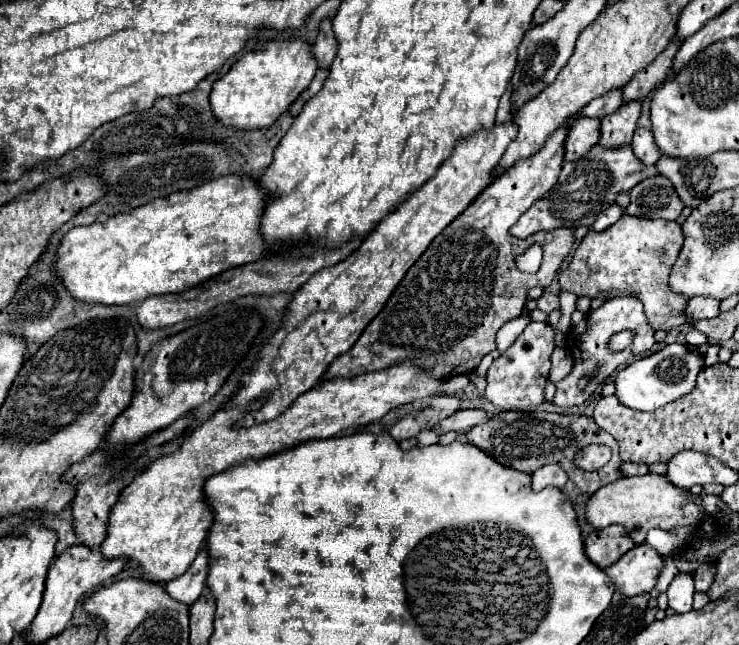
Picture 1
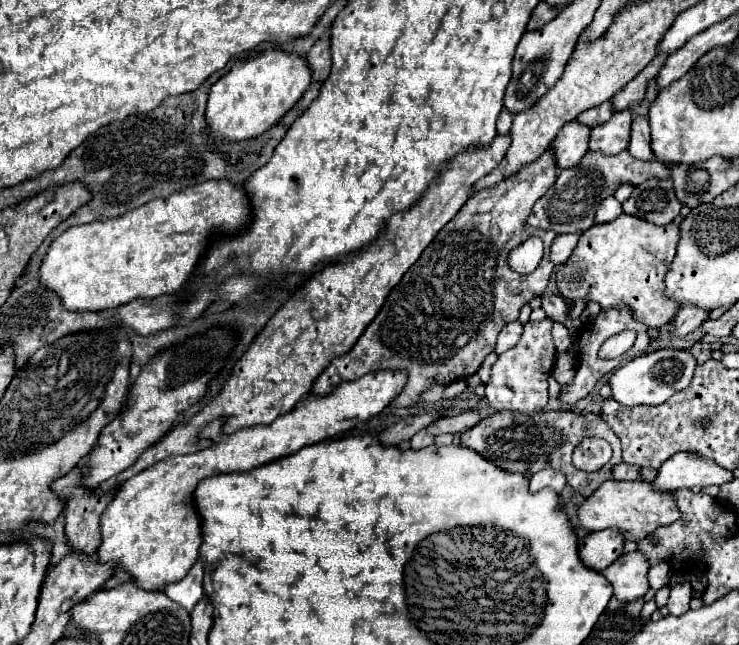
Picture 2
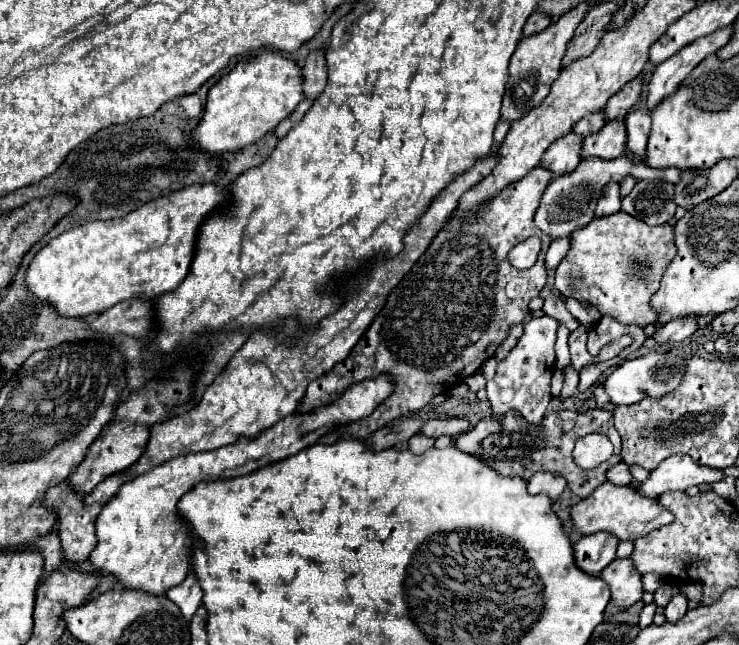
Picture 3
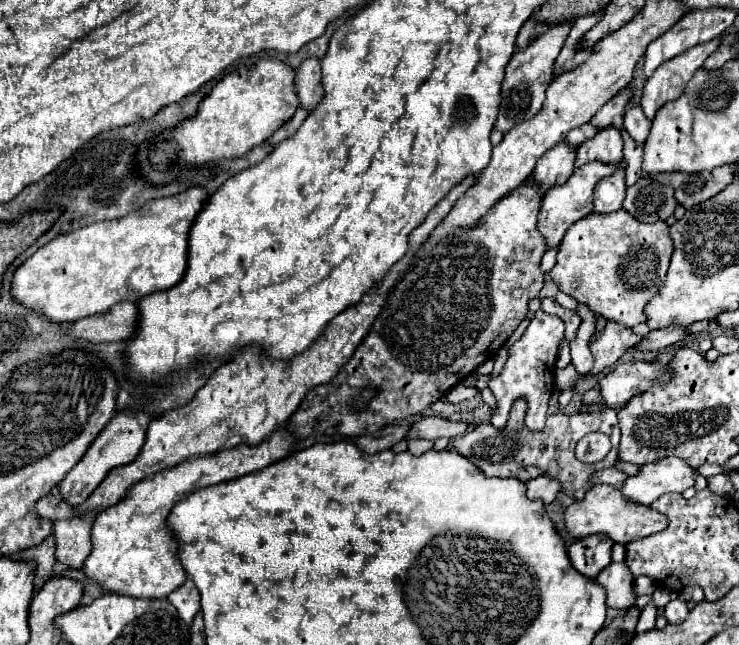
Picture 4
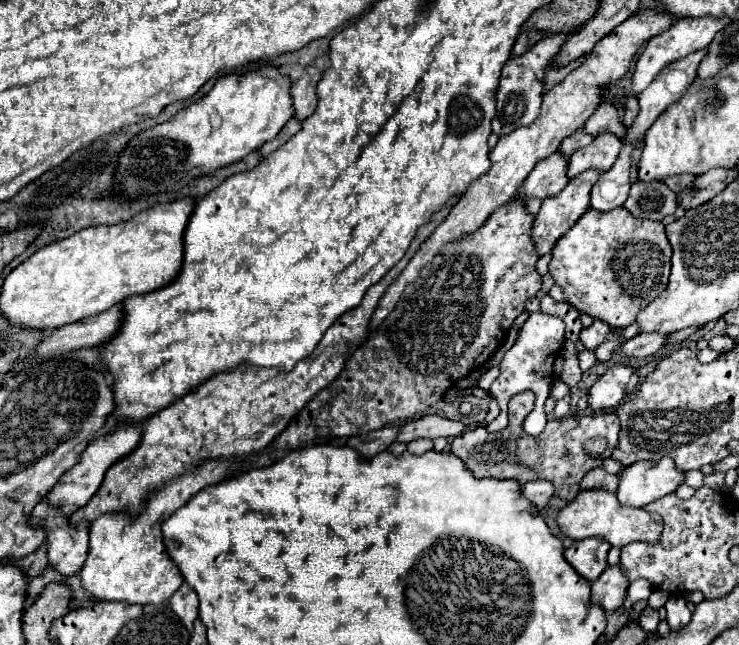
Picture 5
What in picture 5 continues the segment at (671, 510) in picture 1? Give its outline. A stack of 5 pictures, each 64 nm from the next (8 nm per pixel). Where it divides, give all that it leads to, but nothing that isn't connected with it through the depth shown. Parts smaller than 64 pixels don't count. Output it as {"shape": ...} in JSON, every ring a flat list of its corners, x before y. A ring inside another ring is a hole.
{"shape":[[596,488,596,490,584,490,578,494,578,498,574,502,570,502,568,506,564,506,558,514,558,524,560,530,572,538,572,540,584,540,590,536,600,536,604,540,608,540,612,546,626,546,630,542,636,540,644,540,654,544,660,534,662,534,662,524,660,524,660,516,646,512,644,508,632,508,632,506,622,506,616,500,614,492]]}

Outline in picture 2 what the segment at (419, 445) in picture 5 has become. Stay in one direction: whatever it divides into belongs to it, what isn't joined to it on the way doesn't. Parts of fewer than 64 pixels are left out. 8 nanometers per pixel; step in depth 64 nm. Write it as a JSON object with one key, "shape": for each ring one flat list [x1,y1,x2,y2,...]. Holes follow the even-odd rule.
{"shape":[[420,430,420,432,412,438,412,448,414,448,414,450,422,450,424,446,430,446,430,444,434,444,434,436,428,434,426,430]]}

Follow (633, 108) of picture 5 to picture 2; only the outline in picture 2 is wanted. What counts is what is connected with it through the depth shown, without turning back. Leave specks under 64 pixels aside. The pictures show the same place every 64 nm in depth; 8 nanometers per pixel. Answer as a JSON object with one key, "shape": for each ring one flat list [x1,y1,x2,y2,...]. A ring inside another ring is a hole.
{"shape":[[634,118,634,122,632,122,632,140,630,140,628,150,632,152,634,158,646,160,646,162,656,160,652,156,652,148,650,148,650,126,648,126,648,120]]}

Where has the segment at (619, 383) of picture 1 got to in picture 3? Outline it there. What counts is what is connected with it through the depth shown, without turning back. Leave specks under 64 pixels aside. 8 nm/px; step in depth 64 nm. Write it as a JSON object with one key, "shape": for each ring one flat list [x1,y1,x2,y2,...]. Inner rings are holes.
{"shape":[[650,352,646,356,626,360,618,366,604,382,604,388,610,396,612,404,636,404,644,398,660,398,680,386,680,380,686,372,686,360,682,356,670,356,660,352]]}

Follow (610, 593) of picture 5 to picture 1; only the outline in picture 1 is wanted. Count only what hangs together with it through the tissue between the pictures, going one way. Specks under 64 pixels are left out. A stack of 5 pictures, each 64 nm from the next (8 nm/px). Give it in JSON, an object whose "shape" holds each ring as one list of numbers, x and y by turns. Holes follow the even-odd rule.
{"shape":[[650,544,634,546,606,574,612,578,618,590,626,596,650,592,656,586,656,578,664,566,664,556]]}

